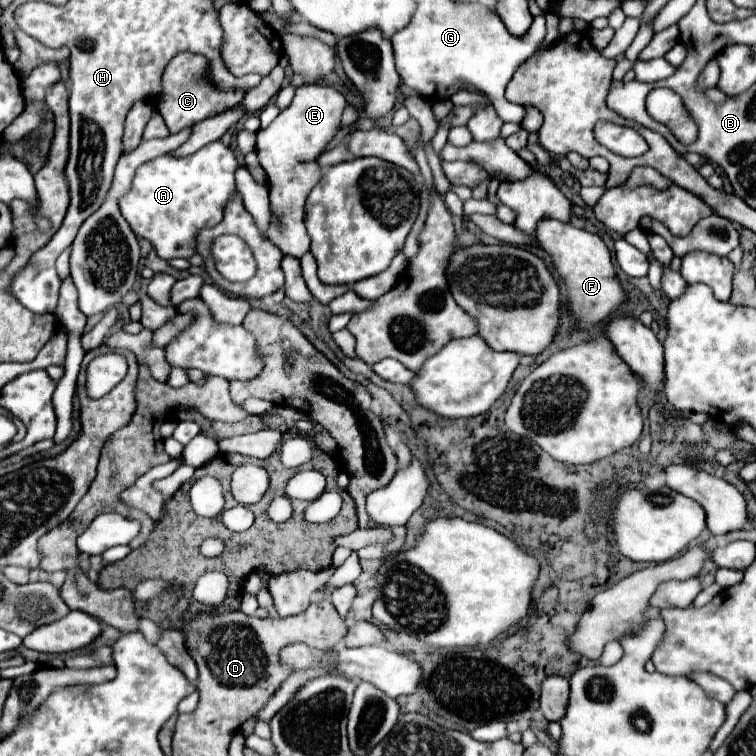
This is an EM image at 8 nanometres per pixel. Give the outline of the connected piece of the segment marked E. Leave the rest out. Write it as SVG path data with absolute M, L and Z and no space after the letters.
M302 85L300 89L296 89L290 107L284 109L266 129L260 129L256 133L256 153L260 165L268 175L272 211L284 223L284 231L270 227L268 237L286 255L300 259L310 247L310 237L304 227L304 203L312 187L324 175L318 157L324 153L326 145L340 131L340 119L344 107L346 107L346 99L334 87Z

